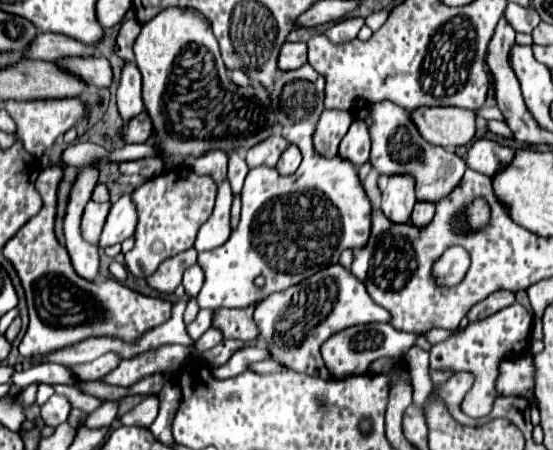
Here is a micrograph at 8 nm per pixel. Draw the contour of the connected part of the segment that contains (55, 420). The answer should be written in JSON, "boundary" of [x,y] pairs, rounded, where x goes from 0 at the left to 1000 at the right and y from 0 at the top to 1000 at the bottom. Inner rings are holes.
{"boundary":[[[96,878],[78,904],[74,904],[74,927],[89,949],[103,949],[107,940],[118,940],[128,913],[128,896],[118,878]]]}

